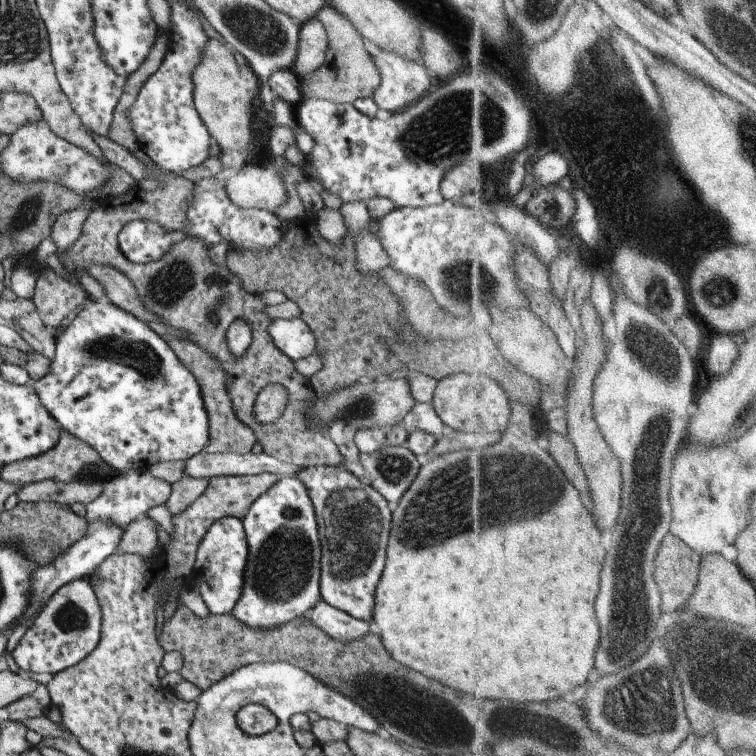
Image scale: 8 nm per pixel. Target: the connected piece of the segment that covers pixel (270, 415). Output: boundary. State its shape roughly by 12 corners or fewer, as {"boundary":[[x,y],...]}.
{"boundary":[[281,384],[264,386],[253,412],[261,423],[278,419],[292,391]]}

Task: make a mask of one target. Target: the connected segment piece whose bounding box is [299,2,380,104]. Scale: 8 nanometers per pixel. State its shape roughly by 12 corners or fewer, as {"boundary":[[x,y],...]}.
{"boundary":[[329,3],[324,61],[299,79],[303,98],[371,97],[379,71],[364,39]]}

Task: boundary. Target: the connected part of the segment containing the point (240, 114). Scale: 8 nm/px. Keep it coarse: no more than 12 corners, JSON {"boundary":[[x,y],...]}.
{"boundary":[[208,39],[193,104],[221,154],[251,152],[260,82]]}

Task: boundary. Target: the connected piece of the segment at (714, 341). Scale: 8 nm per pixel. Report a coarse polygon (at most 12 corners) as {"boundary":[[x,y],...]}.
{"boundary":[[717,332],[705,364],[713,376],[731,370],[740,348]]}

